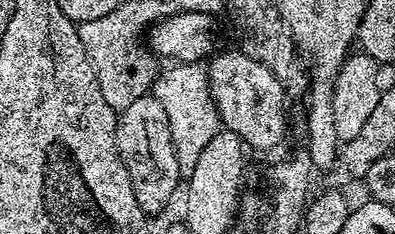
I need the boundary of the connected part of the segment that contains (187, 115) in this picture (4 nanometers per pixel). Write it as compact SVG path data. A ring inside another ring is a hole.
M175 63L157 73L152 96L156 98L169 117L171 140L174 141L175 156L183 179L188 180L194 172L196 162L205 146L221 129L218 110L212 98L209 73L195 63Z

